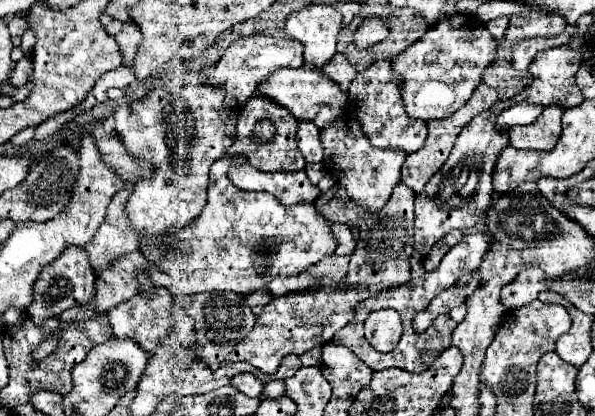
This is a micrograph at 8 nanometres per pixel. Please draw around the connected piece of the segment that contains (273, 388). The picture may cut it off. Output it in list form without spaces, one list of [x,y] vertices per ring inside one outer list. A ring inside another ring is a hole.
[[[270,381],[270,383],[266,383],[264,393],[262,393],[262,399],[264,397],[266,399],[276,399],[280,395],[284,395],[284,381]]]

